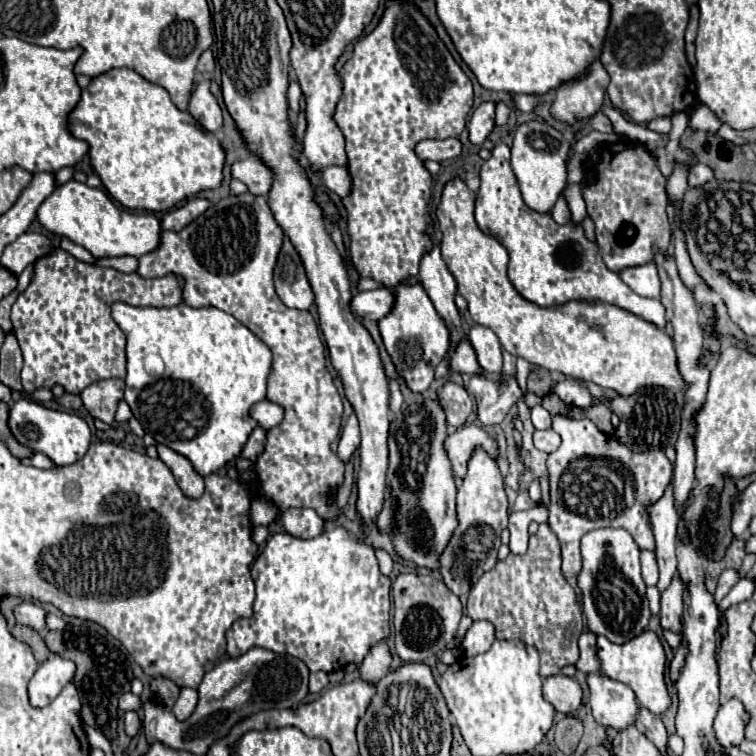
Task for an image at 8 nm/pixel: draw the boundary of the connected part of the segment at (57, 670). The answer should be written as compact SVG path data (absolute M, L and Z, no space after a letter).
M50 654L44 662L38 664L38 670L34 672L28 692L30 692L30 702L36 708L48 706L60 690L74 678L76 664L72 660L66 660L58 654Z

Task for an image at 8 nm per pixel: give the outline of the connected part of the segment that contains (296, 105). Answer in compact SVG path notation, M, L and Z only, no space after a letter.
M290 82L286 96L288 96L290 110L292 110L294 114L298 114L298 112L300 112L300 98L302 98L302 92L300 92L300 86L298 86L298 82Z

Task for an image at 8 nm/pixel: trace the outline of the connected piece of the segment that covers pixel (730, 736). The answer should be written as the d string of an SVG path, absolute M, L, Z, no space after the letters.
M728 700L724 706L720 706L718 716L714 720L716 738L724 748L736 746L744 740L744 706L740 706L740 700Z

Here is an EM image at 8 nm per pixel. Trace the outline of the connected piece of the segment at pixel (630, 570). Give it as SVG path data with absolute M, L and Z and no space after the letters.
M600 528L582 538L582 572L578 586L582 590L582 610L588 628L596 636L606 636L614 644L626 644L640 636L650 620L646 584L640 574L640 548L624 528Z

